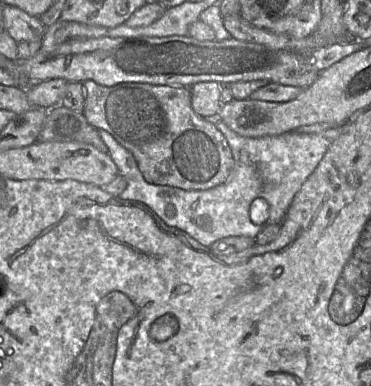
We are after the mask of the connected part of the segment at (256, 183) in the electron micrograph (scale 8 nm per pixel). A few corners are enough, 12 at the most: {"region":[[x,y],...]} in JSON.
{"region":[[221,117],[234,168],[208,190],[148,183],[97,129],[127,186],[206,247],[281,224],[331,143],[297,131],[243,137]]}

